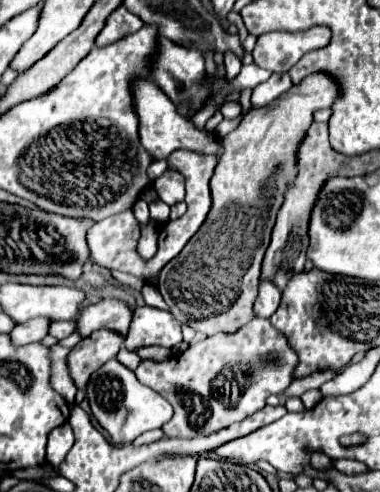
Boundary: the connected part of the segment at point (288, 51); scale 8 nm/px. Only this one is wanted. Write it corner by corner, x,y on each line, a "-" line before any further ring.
315,27
305,33
263,33
257,37
252,55
256,65
271,73
287,72
305,51
327,45
331,31

